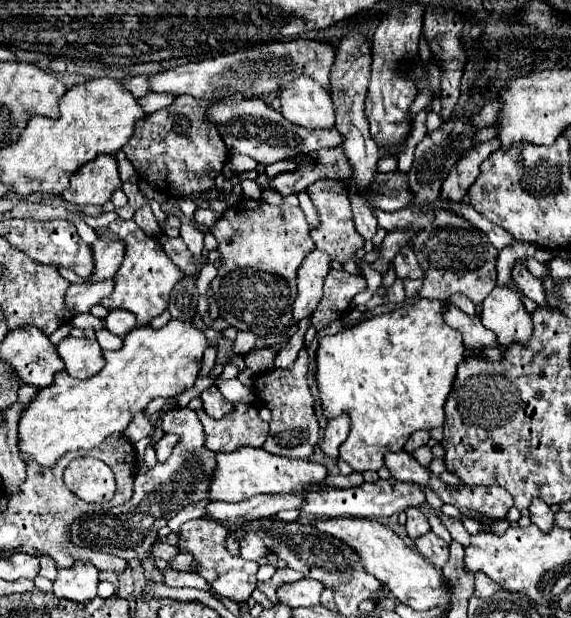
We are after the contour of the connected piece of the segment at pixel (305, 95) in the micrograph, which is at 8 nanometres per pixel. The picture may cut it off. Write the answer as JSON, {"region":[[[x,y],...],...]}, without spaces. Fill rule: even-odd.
{"region":[[[300,74],[290,86],[282,88],[280,112],[286,120],[304,128],[332,128],[334,106],[330,94],[312,78]]]}

